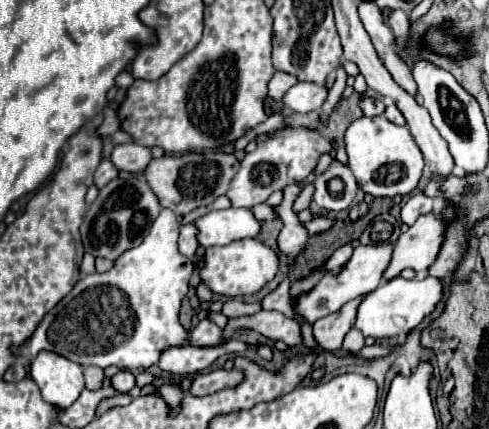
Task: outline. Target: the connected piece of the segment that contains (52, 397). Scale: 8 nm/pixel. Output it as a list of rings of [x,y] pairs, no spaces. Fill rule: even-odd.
[[[49,350],[31,360],[31,378],[41,388],[43,400],[61,408],[69,408],[85,388],[83,366]]]

